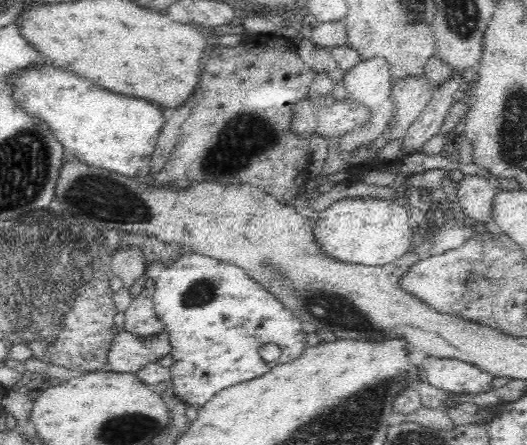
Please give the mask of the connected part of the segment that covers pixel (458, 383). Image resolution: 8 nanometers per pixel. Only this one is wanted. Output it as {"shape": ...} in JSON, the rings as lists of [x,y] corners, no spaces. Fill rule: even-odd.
{"shape":[[[426,357],[420,366],[424,378],[436,388],[457,394],[482,394],[494,389],[493,374],[456,359]]]}

